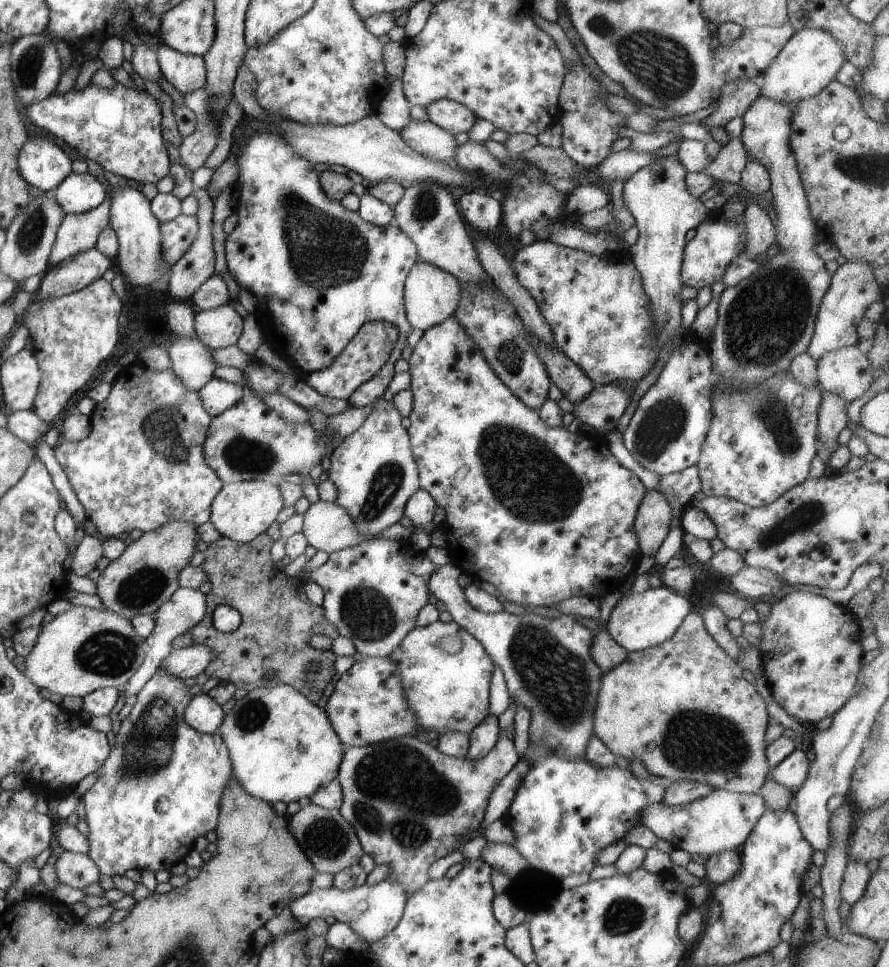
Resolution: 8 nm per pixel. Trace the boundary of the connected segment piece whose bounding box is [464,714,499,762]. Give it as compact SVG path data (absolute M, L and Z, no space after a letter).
M488 714L468 734L469 748L464 757L467 760L475 760L475 762L481 760L493 748L498 733L498 718Z

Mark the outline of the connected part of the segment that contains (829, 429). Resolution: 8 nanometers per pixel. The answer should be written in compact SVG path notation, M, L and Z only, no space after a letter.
M829 391L822 392L822 399L818 408L816 424L817 449L816 454L821 462L826 464L827 457L837 448L835 441L837 434L848 423L846 403L841 397L831 394Z

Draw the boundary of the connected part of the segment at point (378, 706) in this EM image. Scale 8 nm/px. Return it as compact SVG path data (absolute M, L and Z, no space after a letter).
M363 657L349 666L335 682L324 712L335 736L346 747L373 745L406 735L416 737L420 727L403 698L397 664L388 657Z

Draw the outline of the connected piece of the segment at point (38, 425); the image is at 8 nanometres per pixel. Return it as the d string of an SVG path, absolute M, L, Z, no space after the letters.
M32 409L6 412L5 428L31 446L46 434L46 424L37 418Z

